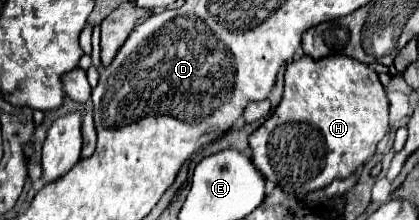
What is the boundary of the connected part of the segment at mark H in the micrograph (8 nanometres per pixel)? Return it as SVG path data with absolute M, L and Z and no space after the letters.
M302 56L300 60L294 60L286 66L282 102L274 114L250 136L252 162L266 180L272 180L282 190L296 188L296 196L302 198L308 192L326 188L334 180L352 176L360 166L364 166L368 158L374 156L380 140L388 134L388 130L388 98L372 68L348 56L326 56L320 60Z

